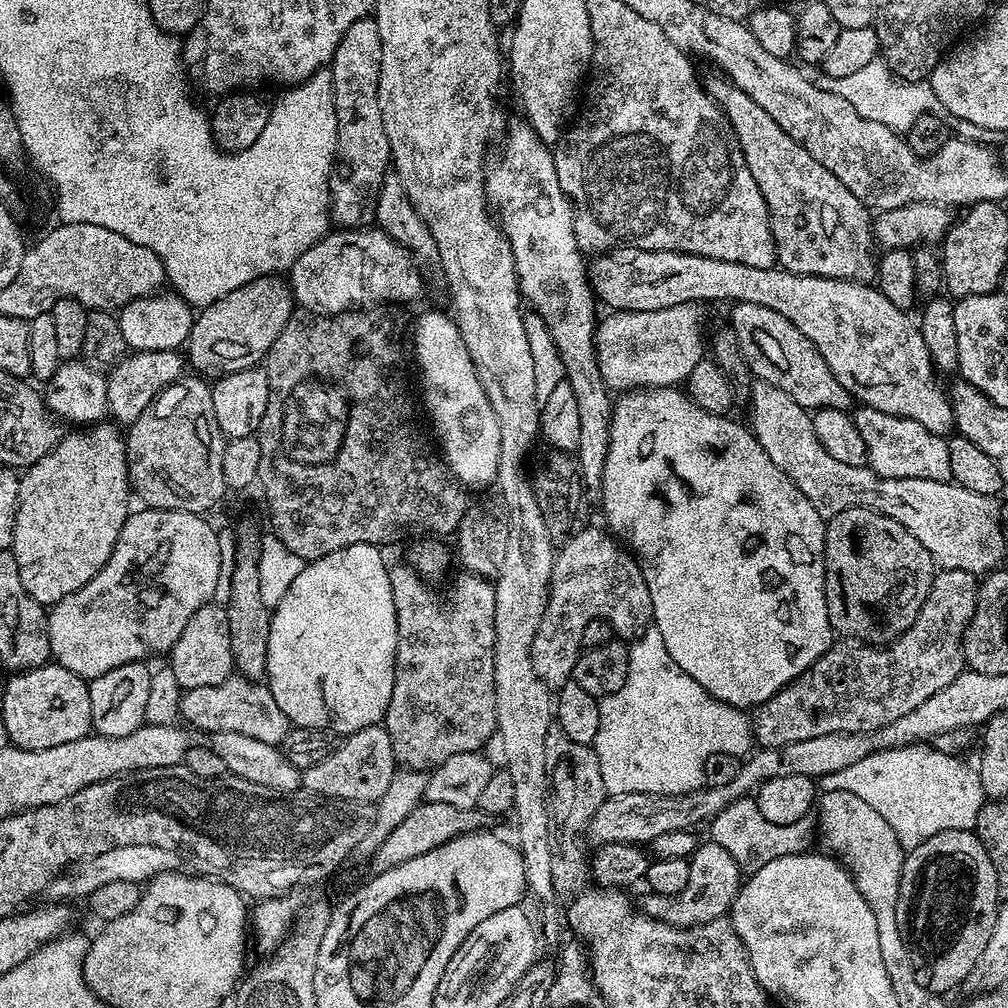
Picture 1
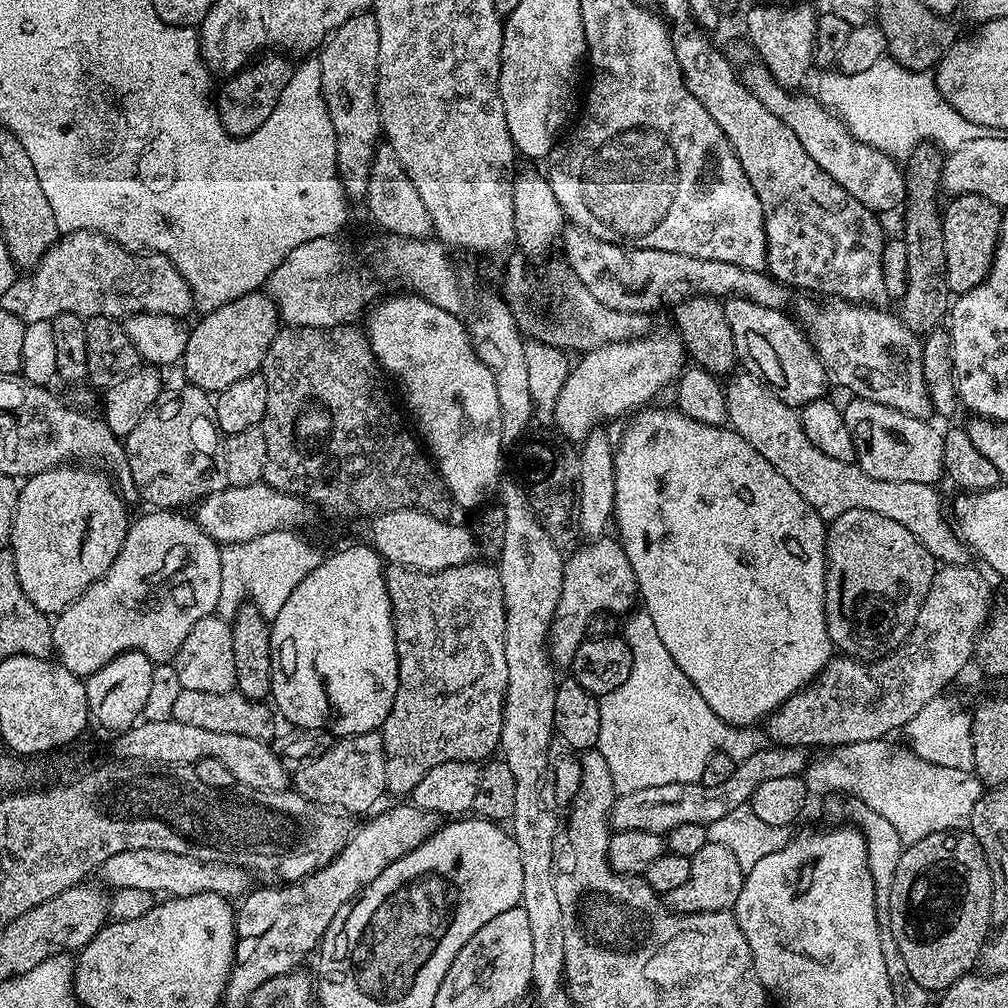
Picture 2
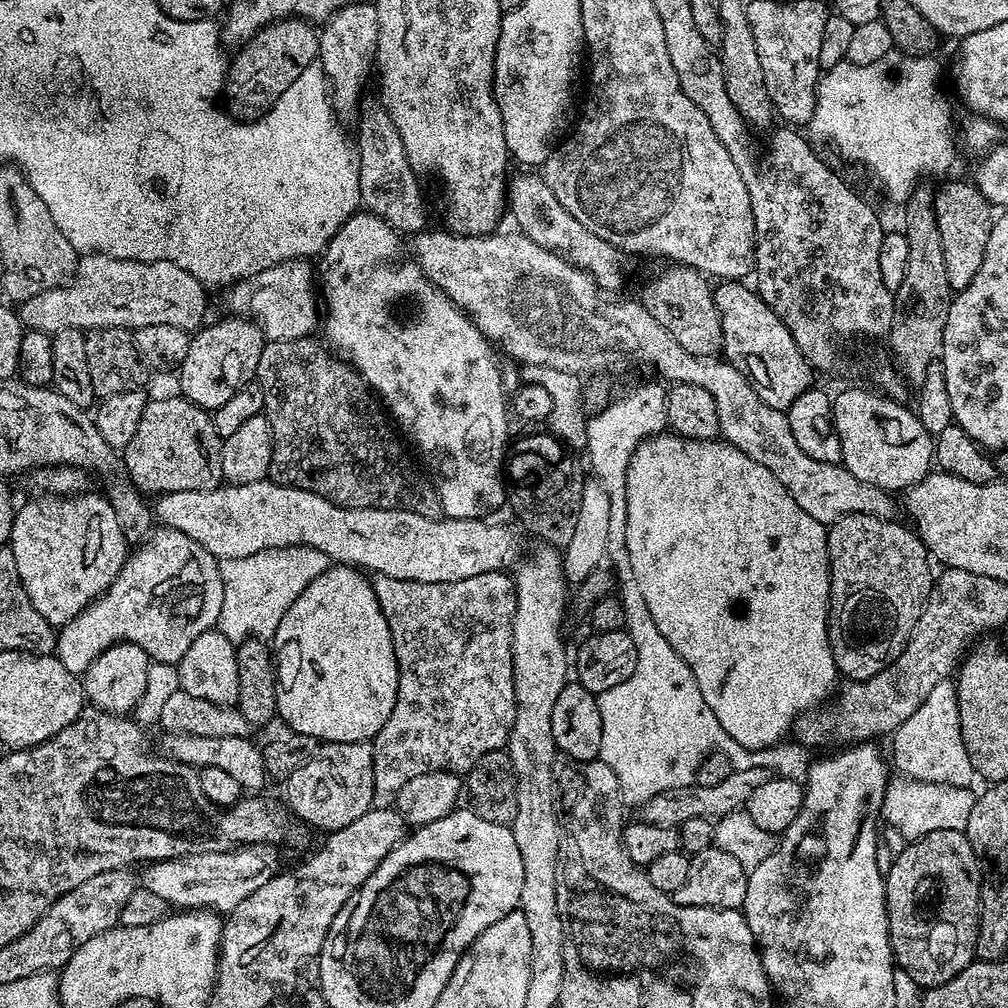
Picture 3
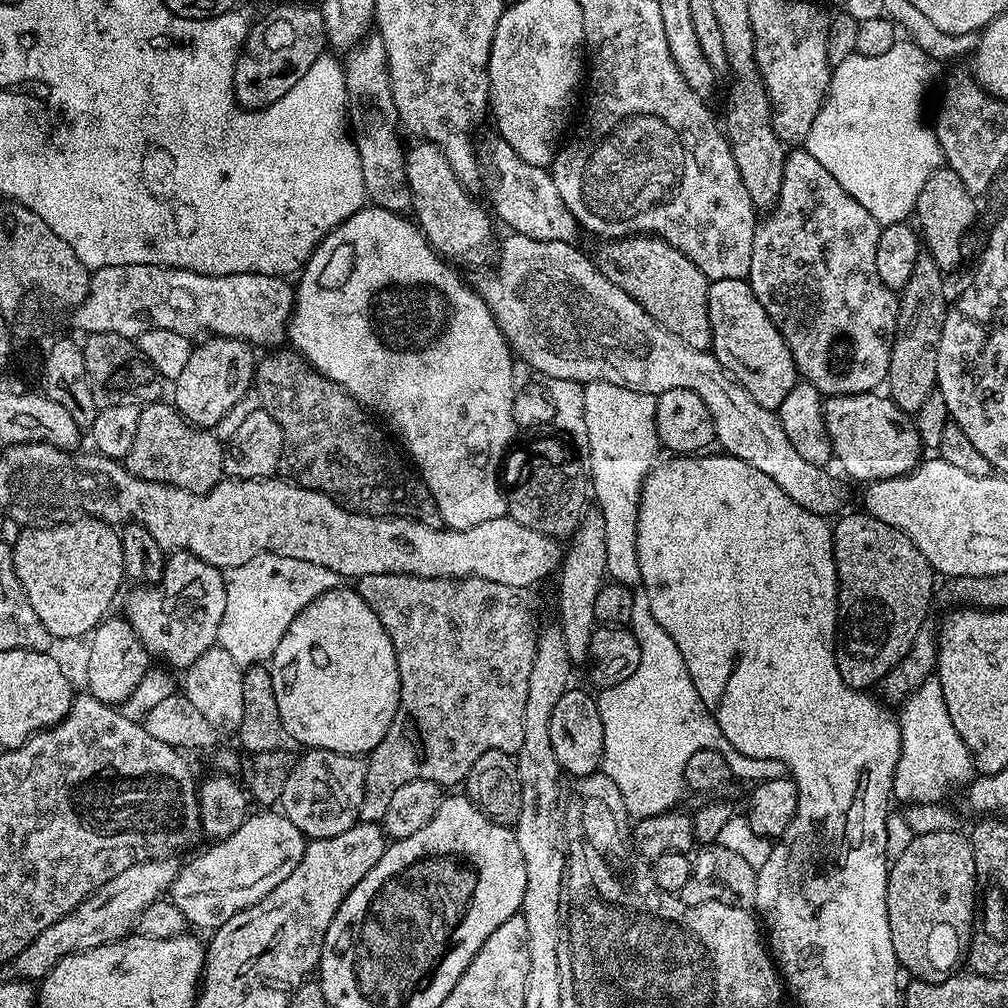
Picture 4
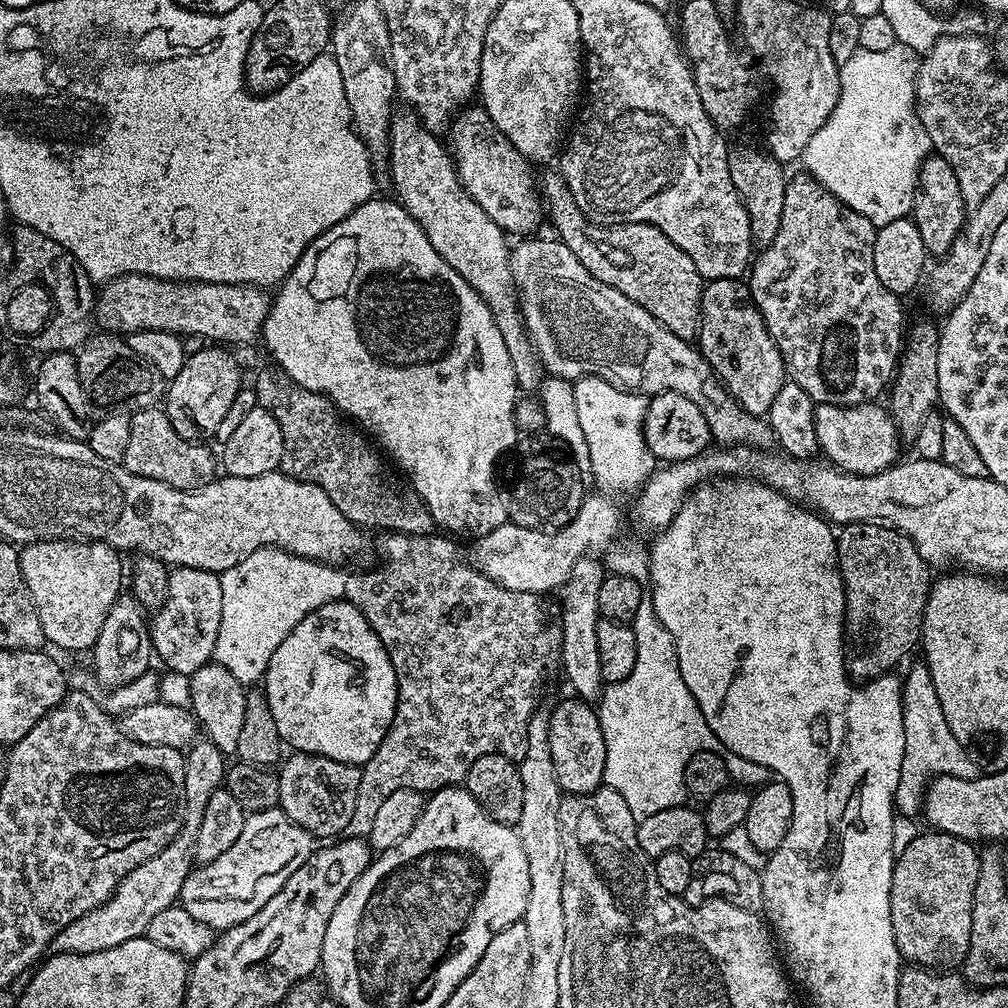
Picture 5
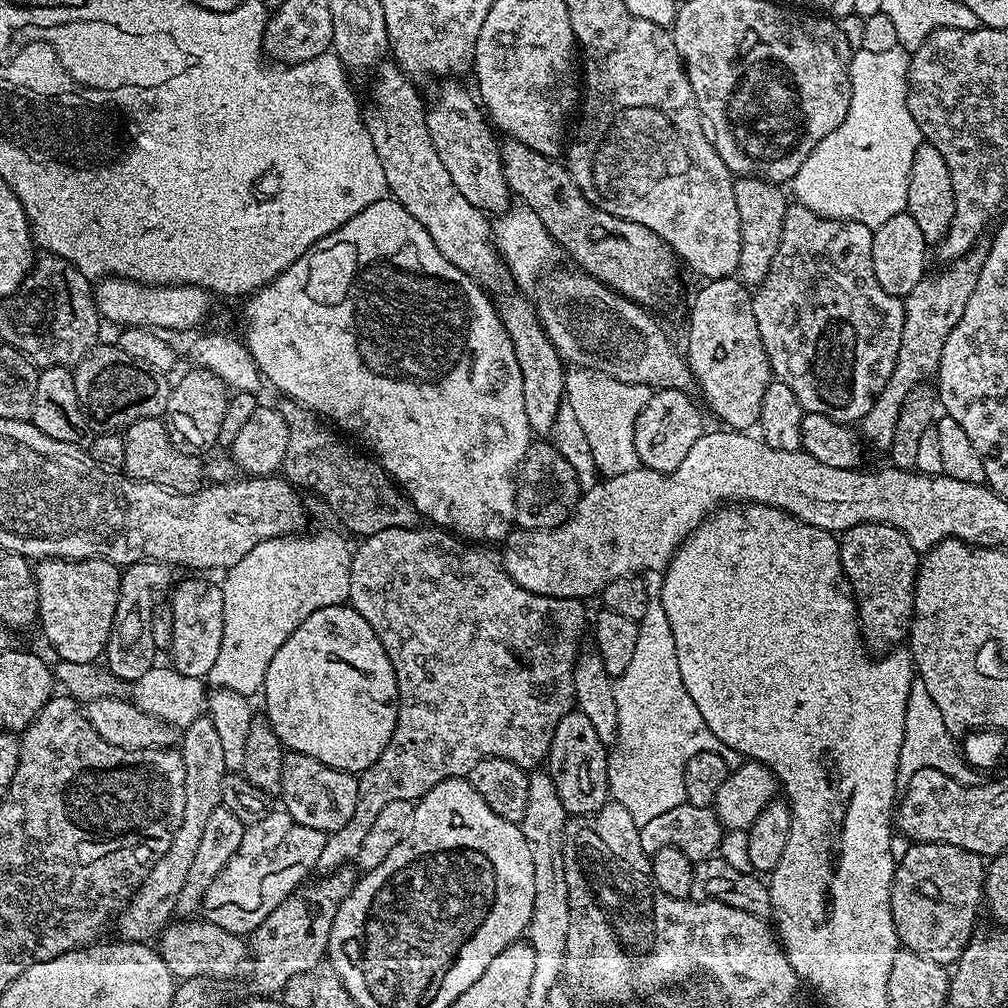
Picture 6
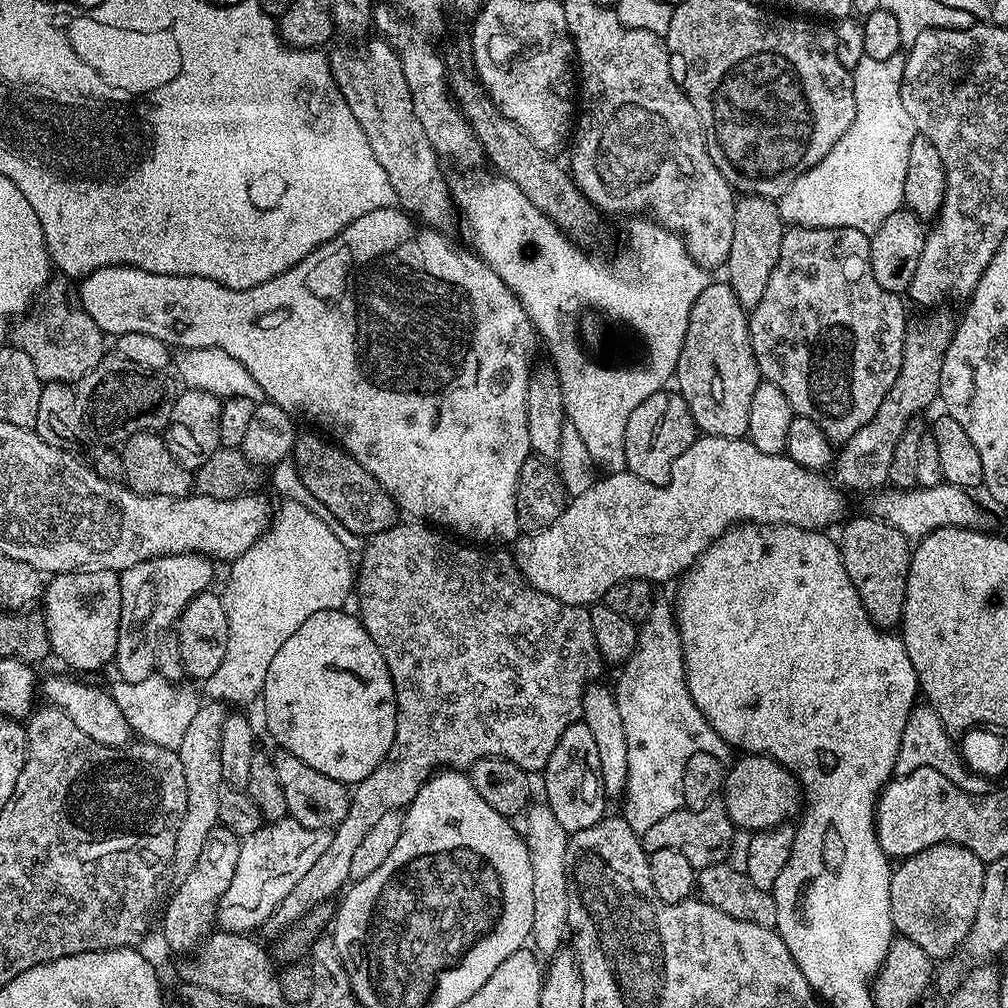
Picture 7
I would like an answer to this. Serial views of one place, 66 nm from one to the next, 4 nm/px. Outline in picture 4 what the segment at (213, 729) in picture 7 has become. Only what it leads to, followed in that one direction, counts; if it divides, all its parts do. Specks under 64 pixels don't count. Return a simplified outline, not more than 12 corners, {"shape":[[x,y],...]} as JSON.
{"shape":[[174,856],[110,878],[12,960],[39,982],[62,958],[123,940],[171,889]]}

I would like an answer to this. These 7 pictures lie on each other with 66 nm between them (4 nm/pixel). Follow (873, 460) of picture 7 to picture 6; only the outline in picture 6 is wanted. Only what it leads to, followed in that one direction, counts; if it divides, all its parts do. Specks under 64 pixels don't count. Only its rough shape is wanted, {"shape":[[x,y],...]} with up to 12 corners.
{"shape":[[988,244],[925,275],[903,297],[902,342],[862,436],[892,445],[913,388],[942,346],[986,262]]}

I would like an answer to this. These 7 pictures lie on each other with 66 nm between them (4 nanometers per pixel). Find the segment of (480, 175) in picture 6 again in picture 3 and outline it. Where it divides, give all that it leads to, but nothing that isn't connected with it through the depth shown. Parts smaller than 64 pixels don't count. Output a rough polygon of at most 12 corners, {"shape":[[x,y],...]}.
{"shape":[[543,175],[510,180],[515,227],[619,293],[621,249],[558,202]]}

